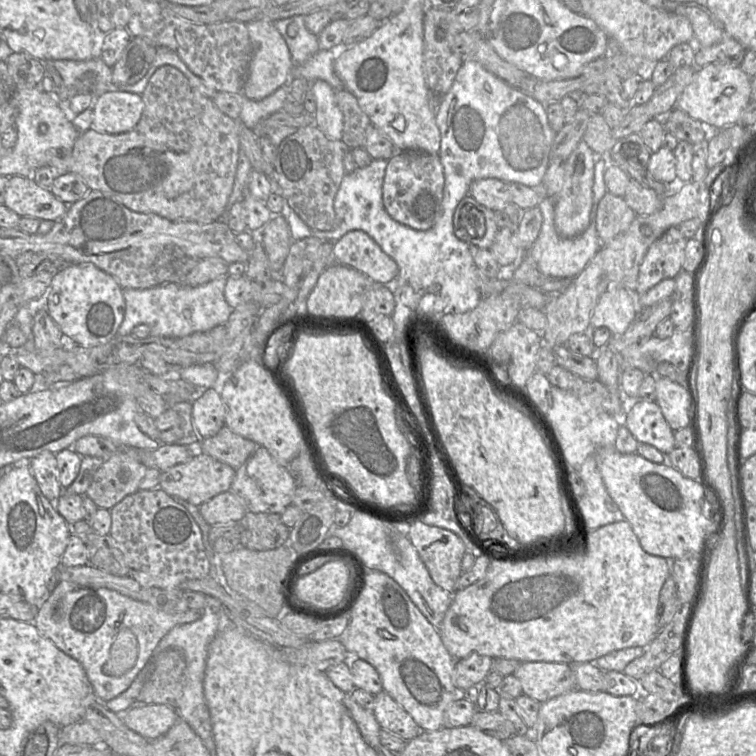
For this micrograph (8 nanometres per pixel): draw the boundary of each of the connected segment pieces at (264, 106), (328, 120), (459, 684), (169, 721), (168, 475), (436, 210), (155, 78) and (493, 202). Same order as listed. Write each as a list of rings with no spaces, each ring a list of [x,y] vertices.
[[[289,84],[279,87],[271,95],[259,101],[248,99],[241,92],[242,108],[239,119],[248,128],[257,131],[257,126],[264,118],[282,110],[288,92]]]
[[[323,80],[311,82],[310,89],[316,100],[314,123],[331,140],[341,140],[343,135],[343,113],[335,97],[335,90]]]
[[[471,654],[456,660],[453,670],[453,684],[459,692],[471,686],[480,686],[491,671],[493,658],[485,655]]]
[[[165,704],[133,705],[122,714],[125,725],[149,741],[167,733],[179,718],[177,711]]]
[[[195,451],[189,461],[161,472],[159,488],[173,498],[183,499],[190,504],[200,506],[219,493],[230,490],[235,472],[236,470],[230,465],[220,462],[208,454]]]
[[[402,152],[388,160],[383,183],[383,204],[391,218],[415,230],[428,230],[442,214],[444,168],[438,154]]]
[[[163,65],[154,72],[141,94],[141,97],[144,102],[144,110],[139,122],[133,130],[120,134],[103,134],[93,129],[88,129],[79,135],[74,144],[72,156],[70,158],[69,172],[80,175],[90,190],[100,191],[137,213],[154,213],[171,221],[210,223],[221,219],[229,196],[232,193],[237,173],[239,137],[237,134],[236,120],[221,112],[212,99],[203,96],[190,84],[187,77],[179,69],[171,65]]]
[[[497,178],[475,180],[470,186],[469,195],[490,210],[500,209],[511,202],[508,183]]]

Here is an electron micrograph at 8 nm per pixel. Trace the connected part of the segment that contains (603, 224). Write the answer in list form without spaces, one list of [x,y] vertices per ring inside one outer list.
[[[608,191],[598,203],[596,230],[602,243],[609,242],[624,233],[635,219],[636,213],[627,205],[623,197]]]

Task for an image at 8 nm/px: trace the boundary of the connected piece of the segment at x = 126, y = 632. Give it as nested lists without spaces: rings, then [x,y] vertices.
[[[122,628],[110,649],[110,656],[103,666],[103,672],[119,677],[131,670],[138,658],[139,646],[134,633],[129,628]]]

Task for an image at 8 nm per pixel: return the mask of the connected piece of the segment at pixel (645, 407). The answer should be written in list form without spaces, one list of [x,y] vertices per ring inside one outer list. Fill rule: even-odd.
[[[639,400],[627,412],[623,413],[621,425],[625,425],[638,443],[649,444],[668,455],[675,447],[674,431],[666,422],[656,401]]]

